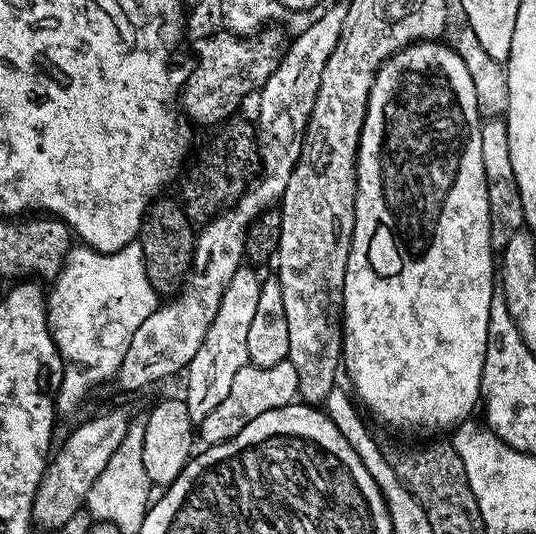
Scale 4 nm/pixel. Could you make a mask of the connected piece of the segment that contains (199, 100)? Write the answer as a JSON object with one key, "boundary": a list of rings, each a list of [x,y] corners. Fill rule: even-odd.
{"boundary":[[[276,25],[265,26],[254,34],[239,35],[221,29],[204,38],[193,40],[198,59],[183,89],[181,110],[196,123],[216,127],[237,114],[248,92],[259,89],[280,66],[280,54],[286,43],[286,33]]]}

